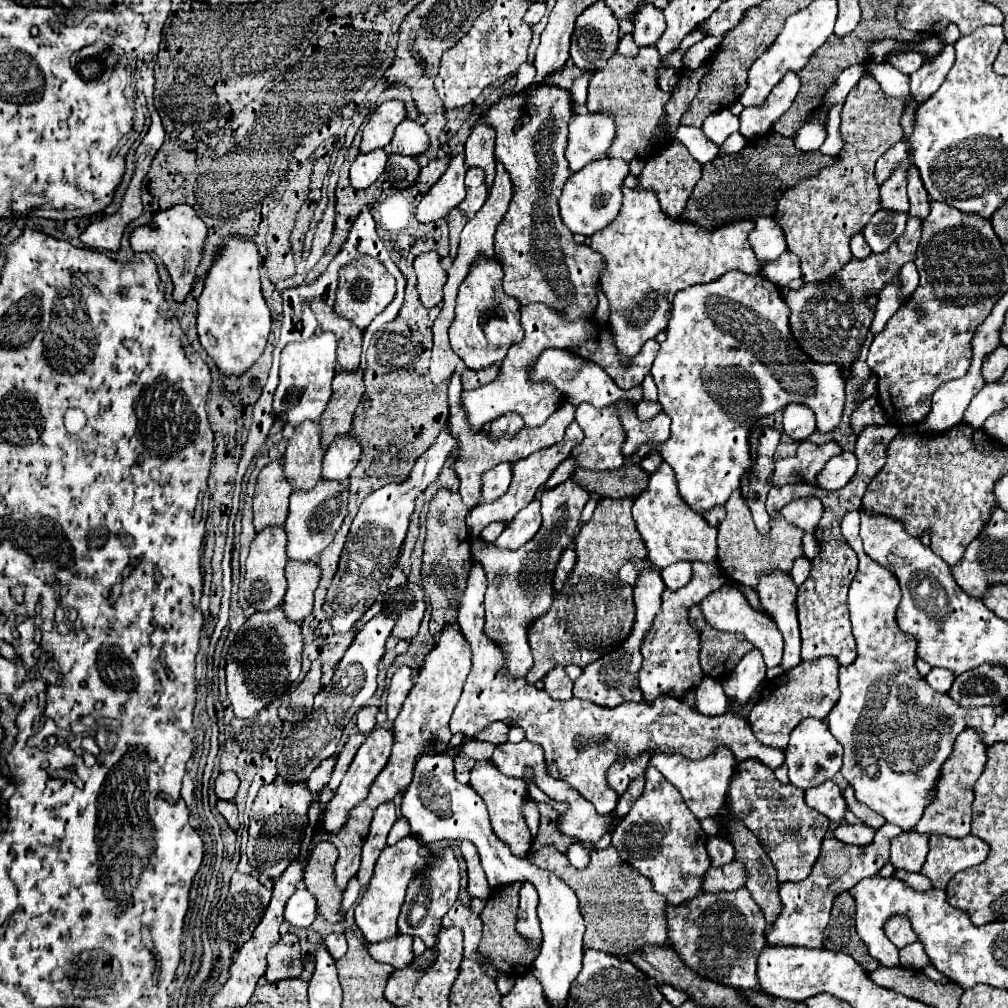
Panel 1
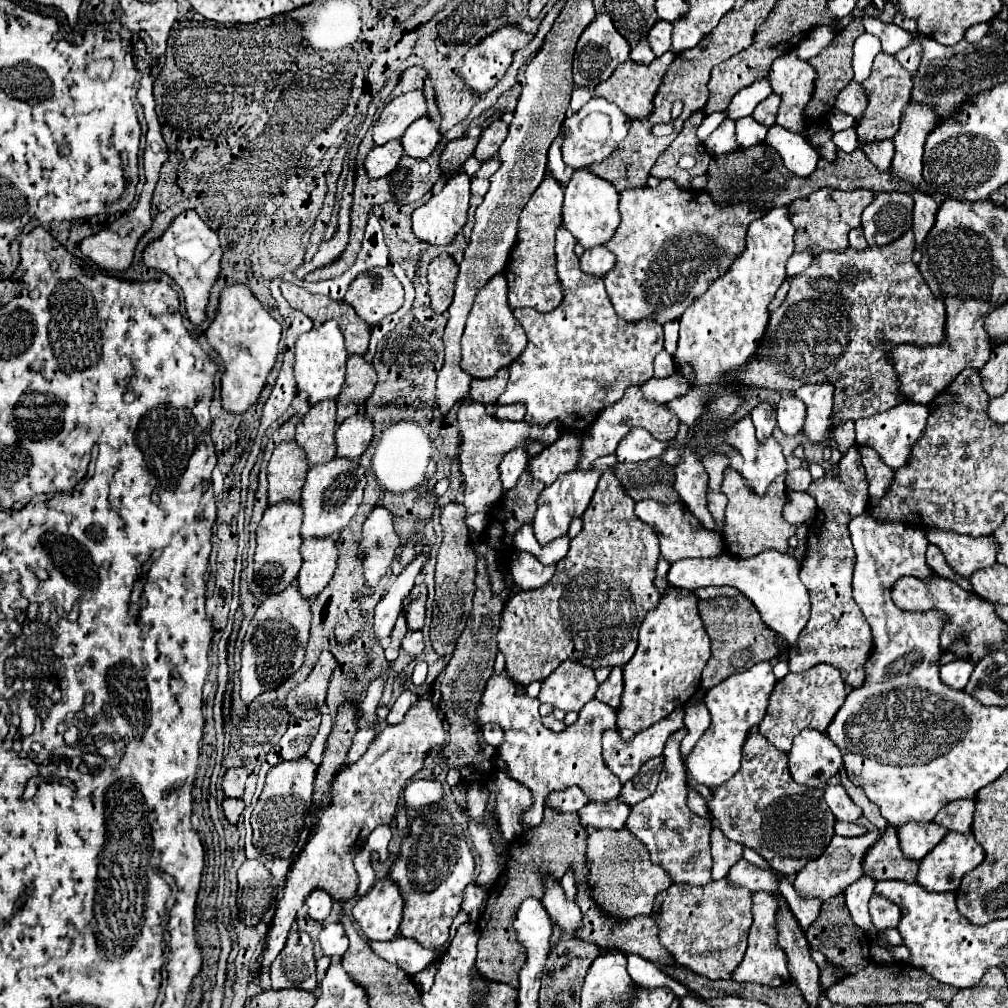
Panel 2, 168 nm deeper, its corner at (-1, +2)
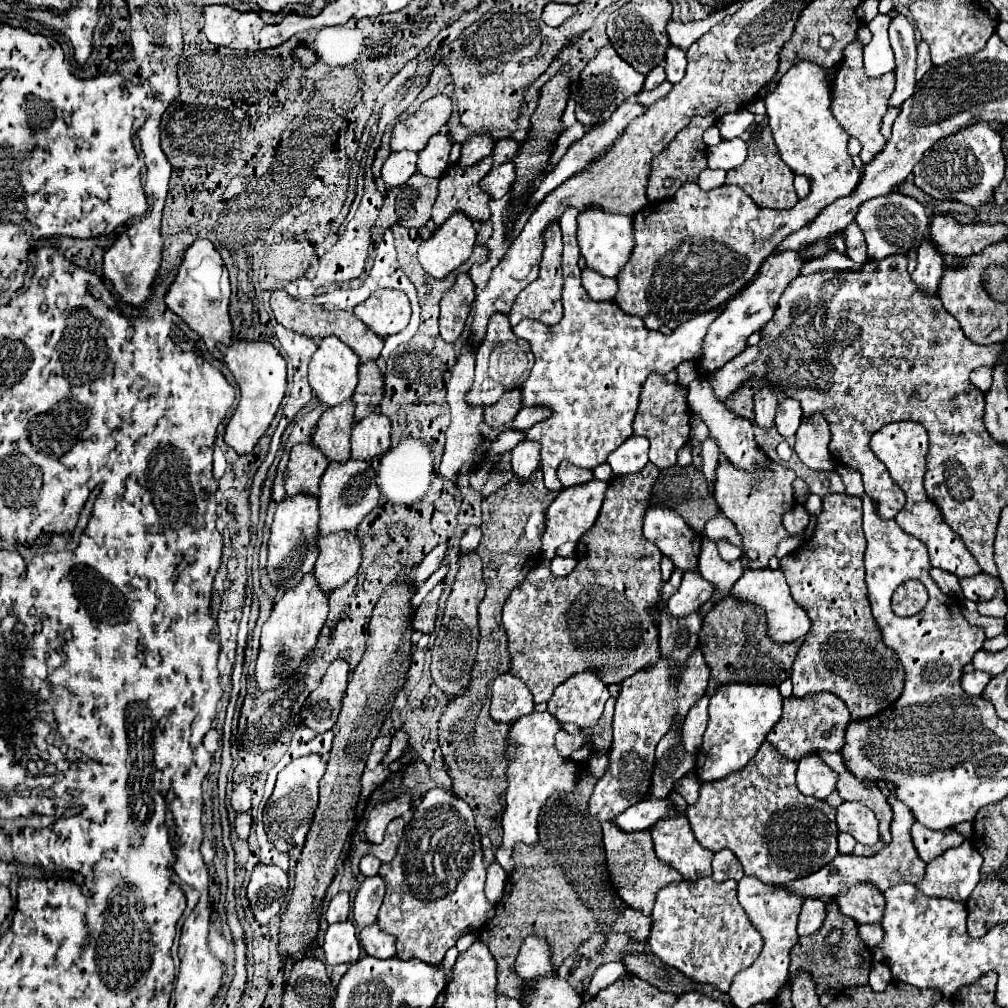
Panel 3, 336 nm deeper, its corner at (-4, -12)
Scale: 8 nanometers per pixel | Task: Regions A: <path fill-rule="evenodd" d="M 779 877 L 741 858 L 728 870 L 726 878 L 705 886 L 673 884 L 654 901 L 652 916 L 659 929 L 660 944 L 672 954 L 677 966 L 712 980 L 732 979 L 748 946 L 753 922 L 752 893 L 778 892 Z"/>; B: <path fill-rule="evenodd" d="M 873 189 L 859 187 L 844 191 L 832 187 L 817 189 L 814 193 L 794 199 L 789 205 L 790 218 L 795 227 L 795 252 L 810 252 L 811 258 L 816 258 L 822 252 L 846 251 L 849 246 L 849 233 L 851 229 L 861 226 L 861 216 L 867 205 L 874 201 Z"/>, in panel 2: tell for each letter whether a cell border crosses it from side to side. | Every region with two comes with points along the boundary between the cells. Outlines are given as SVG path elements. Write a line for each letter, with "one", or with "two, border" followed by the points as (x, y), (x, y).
A: two, border (725, 878), (730, 884), (745, 887), (751, 893)
B: one

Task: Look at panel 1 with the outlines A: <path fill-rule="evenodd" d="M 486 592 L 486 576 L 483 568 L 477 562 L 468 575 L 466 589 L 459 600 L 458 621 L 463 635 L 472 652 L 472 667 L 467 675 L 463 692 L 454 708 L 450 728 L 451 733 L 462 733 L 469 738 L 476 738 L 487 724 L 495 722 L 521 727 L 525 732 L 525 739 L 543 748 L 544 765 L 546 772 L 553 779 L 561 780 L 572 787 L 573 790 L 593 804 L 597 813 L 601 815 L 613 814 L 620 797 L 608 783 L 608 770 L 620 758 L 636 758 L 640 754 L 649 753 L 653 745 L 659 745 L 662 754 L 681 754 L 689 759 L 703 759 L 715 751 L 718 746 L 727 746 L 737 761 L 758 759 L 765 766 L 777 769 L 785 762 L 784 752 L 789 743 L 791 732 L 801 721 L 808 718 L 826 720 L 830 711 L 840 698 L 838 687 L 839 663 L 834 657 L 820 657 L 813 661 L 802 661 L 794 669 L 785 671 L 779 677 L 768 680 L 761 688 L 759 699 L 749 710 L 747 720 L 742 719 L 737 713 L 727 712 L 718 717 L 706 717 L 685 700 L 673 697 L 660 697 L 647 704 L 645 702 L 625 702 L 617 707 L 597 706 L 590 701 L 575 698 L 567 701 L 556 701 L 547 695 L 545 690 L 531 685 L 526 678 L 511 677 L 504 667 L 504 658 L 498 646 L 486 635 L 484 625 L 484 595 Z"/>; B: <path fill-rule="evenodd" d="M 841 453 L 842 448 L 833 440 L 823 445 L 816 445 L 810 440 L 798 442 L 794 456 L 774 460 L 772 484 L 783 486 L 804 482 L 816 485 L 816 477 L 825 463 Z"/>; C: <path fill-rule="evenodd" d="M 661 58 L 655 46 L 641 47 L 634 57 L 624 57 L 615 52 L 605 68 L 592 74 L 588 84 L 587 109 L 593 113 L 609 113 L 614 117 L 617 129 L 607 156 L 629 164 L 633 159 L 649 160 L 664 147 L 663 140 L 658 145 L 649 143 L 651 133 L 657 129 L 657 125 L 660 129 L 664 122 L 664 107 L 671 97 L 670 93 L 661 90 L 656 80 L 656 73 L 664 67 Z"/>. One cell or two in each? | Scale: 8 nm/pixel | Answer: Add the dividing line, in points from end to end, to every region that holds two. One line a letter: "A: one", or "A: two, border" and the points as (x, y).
A: two, border (747, 720), (754, 736), (760, 742), (767, 746), (779, 748), (783, 752)
B: one
C: one

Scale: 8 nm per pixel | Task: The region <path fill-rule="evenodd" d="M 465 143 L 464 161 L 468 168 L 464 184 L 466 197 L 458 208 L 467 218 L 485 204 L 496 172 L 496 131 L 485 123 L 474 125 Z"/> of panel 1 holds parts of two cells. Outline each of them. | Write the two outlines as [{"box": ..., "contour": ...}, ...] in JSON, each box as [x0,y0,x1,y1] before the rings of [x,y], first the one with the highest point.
[{"box":[464,123,496,188],"contour":[[[485,123],[474,125],[472,129],[473,130],[470,132],[471,135],[469,135],[469,139],[467,139],[467,142],[465,143],[464,161],[467,168],[478,167],[482,169],[485,174],[486,184],[488,188],[491,188],[496,172],[496,131]]]},{"box":[458,167,490,218],"contour":[[[478,167],[468,168],[464,184],[466,197],[458,208],[467,215],[467,218],[470,218],[485,204],[490,188],[486,184],[484,171]]]}]

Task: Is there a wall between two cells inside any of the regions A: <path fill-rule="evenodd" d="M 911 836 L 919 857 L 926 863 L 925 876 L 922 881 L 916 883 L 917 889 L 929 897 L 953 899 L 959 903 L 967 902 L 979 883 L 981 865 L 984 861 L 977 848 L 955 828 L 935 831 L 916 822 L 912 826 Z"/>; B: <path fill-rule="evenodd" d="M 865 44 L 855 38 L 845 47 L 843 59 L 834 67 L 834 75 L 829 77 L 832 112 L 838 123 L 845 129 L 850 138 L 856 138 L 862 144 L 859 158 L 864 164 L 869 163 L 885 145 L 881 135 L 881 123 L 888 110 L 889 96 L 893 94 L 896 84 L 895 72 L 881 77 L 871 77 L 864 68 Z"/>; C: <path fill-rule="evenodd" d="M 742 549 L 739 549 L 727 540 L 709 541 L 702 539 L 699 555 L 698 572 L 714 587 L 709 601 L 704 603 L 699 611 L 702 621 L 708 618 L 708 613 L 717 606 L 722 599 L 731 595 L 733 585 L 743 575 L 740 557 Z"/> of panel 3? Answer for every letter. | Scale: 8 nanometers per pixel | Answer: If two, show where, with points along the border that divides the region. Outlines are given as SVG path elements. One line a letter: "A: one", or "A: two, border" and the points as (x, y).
A: two, border (966, 840), (957, 846), (950, 846), (926, 864)
B: one
C: two, border (716, 542), (718, 553), (725, 560), (728, 562), (739, 560)

